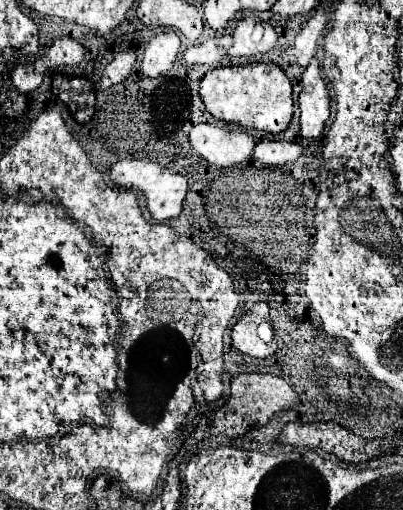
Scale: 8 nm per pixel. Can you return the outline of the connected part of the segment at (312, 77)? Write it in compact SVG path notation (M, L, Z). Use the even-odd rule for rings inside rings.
M313 58L313 62L307 66L307 70L303 72L303 78L301 78L301 84L303 84L303 90L299 94L299 110L301 110L301 136L303 138L317 138L321 132L323 132L323 126L329 118L329 92L327 92L327 86L321 78L321 68L319 68L319 62Z

